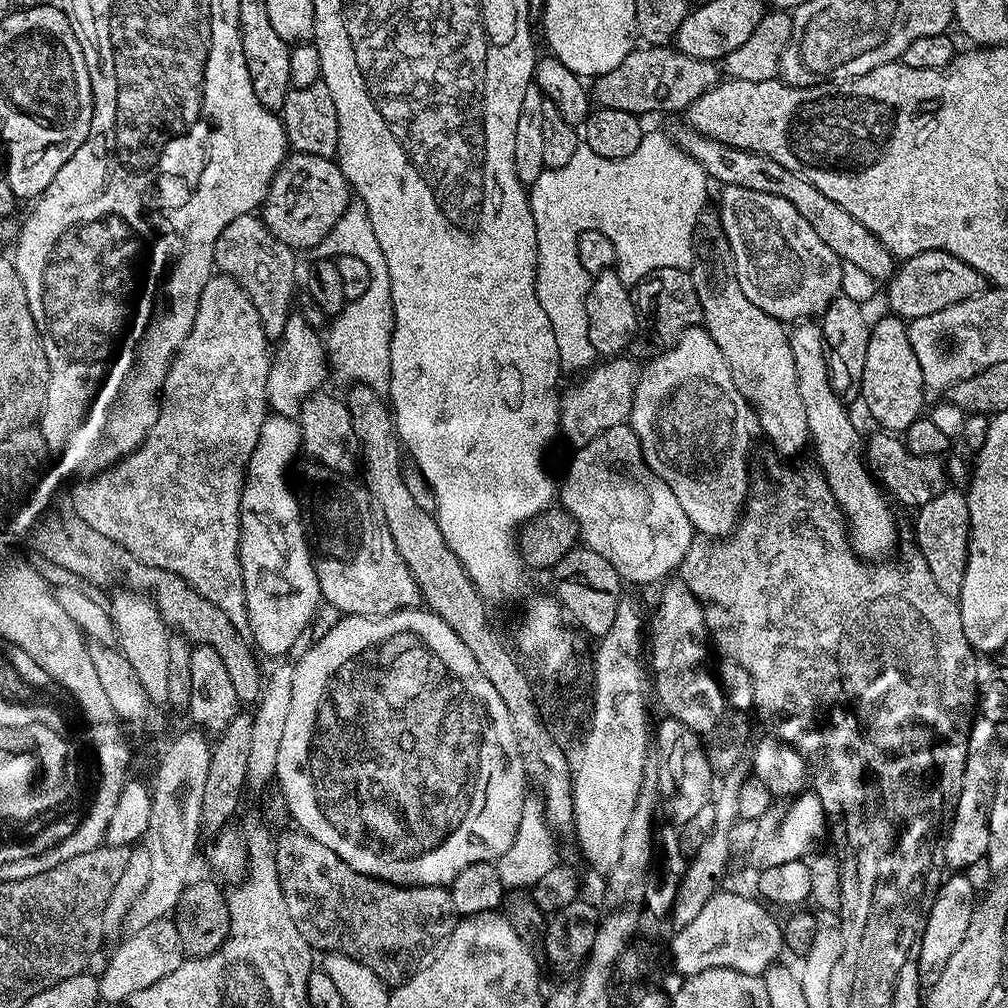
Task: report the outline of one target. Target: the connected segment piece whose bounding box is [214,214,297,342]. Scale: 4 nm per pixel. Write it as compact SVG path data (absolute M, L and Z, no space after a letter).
M256 214L234 218L234 222L218 234L218 242L214 246L215 267L223 275L234 278L234 282L246 290L250 302L254 302L254 310L258 310L258 318L262 318L264 333L272 342L281 339L294 308L296 256L293 249L270 234L263 219Z

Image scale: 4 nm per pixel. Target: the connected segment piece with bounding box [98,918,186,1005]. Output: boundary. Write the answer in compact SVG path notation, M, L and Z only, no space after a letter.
M165 918L150 922L150 926L142 926L142 930L125 935L125 940L112 952L104 973L99 973L100 998L106 1005L123 1005L138 990L146 990L146 986L154 986L158 978L166 978L166 974L174 974L186 957L182 950L182 938L178 938L178 926L175 919Z

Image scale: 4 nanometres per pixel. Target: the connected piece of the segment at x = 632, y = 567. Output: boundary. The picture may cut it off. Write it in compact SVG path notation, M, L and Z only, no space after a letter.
M627 423L614 426L586 446L571 453L572 461L564 472L564 481L558 484L558 504L571 520L576 523L576 531L583 547L594 550L618 570L621 581L632 584L659 585L665 578L671 577L686 558L694 539L694 529L686 510L678 503L678 498L650 470L642 454L642 446Z

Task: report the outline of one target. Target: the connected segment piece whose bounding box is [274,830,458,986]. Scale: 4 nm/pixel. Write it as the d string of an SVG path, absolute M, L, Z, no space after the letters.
M291 831L275 837L276 869L282 894L286 898L286 910L290 910L294 926L298 926L298 934L302 934L302 938L306 938L308 945L317 953L346 954L362 962L362 966L370 966L370 970L374 970L374 974L378 974L385 984L395 986L414 975L429 953L439 949L455 930L458 917L447 887L405 886L380 880L377 876L367 876L342 862L330 846L322 846L322 842L310 838L305 832Z

